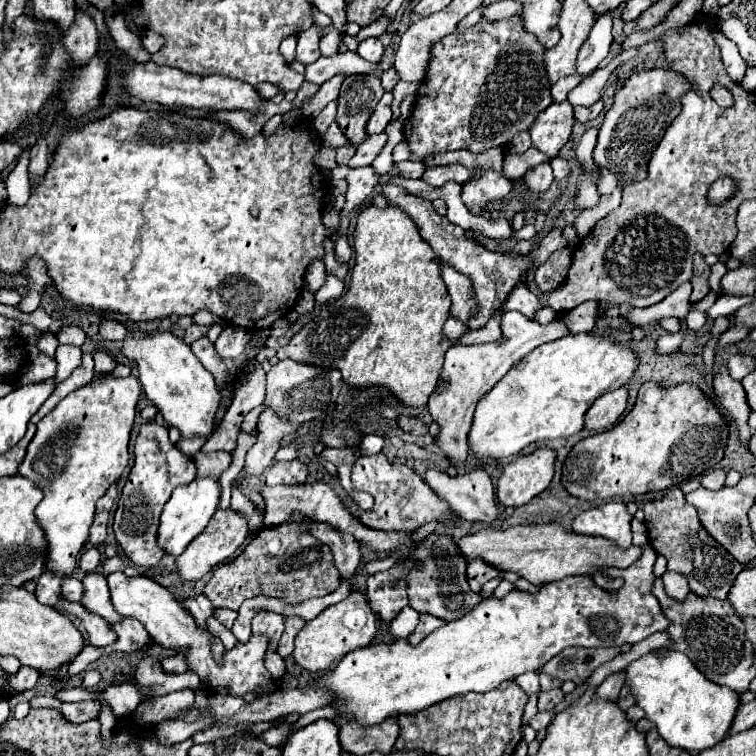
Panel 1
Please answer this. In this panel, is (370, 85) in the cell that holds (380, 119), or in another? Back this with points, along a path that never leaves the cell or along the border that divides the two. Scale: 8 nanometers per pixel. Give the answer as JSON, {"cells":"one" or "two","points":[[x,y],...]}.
{"cells":"two","points":[[366,135],[369,118],[373,115],[374,109],[377,107],[377,104],[379,103],[379,100],[381,100],[381,98]]}

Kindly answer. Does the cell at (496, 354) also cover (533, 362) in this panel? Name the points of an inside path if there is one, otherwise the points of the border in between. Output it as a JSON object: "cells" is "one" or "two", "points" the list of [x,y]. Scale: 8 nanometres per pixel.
{"cells":"two","points":[[470,429],[470,425],[473,423],[474,409],[483,394],[486,394],[493,388],[531,350],[534,350],[541,344],[564,338],[570,334]]}

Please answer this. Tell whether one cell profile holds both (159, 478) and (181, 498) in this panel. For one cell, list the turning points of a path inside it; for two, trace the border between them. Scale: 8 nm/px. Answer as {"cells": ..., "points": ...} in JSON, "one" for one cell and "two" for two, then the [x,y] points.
{"cells":"two","points":[[166,555],[158,547],[156,541],[161,512],[175,488],[190,484],[196,478]]}

